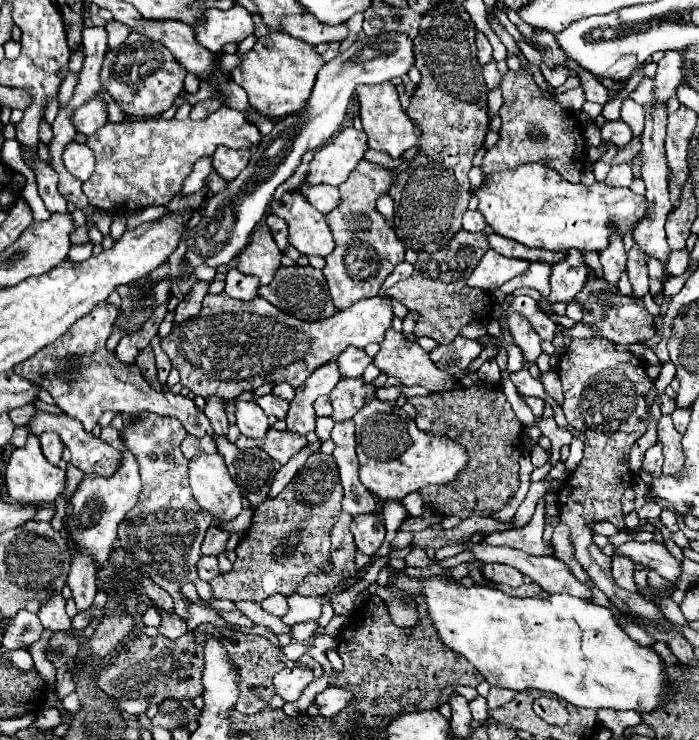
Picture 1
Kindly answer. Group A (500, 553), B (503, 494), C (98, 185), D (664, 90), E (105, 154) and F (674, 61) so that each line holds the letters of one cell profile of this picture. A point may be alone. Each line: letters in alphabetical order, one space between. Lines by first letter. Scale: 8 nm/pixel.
A
B
C E
D F

